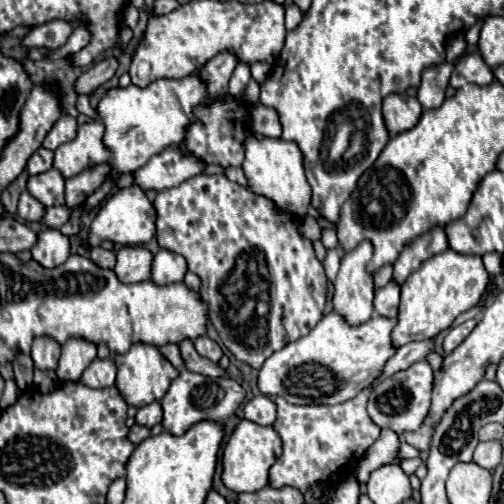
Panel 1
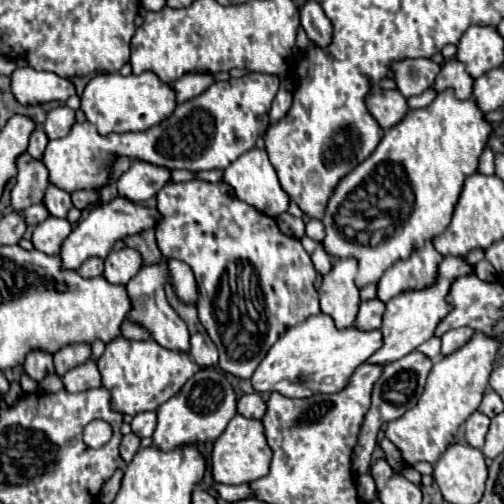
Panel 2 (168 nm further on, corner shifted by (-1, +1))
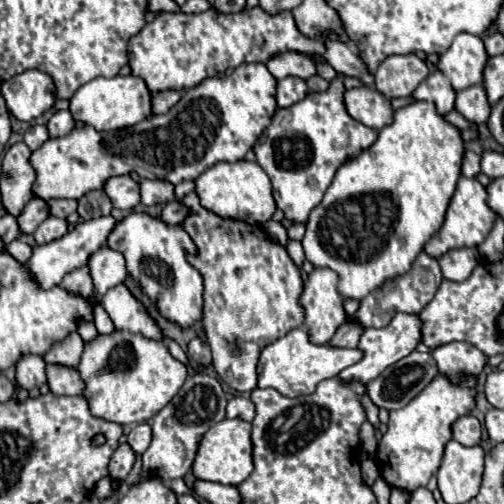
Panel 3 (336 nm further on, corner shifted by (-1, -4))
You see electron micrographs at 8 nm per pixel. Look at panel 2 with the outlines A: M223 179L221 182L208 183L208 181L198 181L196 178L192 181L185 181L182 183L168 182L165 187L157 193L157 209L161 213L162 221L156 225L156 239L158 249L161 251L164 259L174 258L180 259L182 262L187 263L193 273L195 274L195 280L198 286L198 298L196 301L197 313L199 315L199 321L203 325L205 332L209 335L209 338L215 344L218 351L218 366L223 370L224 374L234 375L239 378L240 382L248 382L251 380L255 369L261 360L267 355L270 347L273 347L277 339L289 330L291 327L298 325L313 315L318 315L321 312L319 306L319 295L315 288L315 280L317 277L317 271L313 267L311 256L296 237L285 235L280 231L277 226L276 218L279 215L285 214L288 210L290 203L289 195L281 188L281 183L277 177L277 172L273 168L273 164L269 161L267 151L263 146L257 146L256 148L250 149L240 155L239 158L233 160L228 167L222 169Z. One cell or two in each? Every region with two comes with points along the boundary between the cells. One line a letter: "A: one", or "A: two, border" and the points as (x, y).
A: two, border (221, 182), (224, 182), (229, 187), (233, 196), (275, 218)

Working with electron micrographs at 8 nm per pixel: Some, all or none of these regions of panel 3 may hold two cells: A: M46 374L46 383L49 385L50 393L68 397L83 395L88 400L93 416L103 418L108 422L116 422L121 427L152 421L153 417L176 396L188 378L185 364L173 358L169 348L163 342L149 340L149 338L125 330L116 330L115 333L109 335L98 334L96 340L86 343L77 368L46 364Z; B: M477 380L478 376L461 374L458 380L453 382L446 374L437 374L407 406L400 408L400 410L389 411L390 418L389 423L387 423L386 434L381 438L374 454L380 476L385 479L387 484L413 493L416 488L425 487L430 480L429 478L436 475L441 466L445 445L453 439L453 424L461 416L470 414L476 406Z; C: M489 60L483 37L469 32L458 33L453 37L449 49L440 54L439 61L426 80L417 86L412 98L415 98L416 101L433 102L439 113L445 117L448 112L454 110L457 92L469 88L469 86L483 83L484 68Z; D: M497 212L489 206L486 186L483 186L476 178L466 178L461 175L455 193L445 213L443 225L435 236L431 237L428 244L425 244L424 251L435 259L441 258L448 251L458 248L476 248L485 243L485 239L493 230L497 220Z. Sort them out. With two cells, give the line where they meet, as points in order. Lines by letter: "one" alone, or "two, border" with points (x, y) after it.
A: two, border (76, 368), (84, 382), (82, 394)
B: one
C: two, border (435, 68), (438, 68), (448, 78), (450, 84), (457, 91)
D: one

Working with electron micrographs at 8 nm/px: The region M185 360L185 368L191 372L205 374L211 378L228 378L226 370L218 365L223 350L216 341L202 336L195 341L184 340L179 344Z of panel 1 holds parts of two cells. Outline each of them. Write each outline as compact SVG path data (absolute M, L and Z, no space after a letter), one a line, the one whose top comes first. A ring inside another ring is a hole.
M208 336L197 338L194 343L194 348L204 359L210 360L213 363L220 362L223 355L223 350L216 341L211 340Z
M184 340L179 344L182 356L185 360L185 368L191 372L198 374L205 374L211 378L228 378L226 370L219 366L218 363L213 363L210 360L204 359L200 356L194 348L194 343L191 340Z

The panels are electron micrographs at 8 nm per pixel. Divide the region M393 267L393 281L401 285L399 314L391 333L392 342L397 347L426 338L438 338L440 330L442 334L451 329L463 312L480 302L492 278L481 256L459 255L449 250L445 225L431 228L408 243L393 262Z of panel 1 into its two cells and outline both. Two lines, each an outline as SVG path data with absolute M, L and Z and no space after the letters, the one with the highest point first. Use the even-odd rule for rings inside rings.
M445 225L431 228L431 231L408 243L403 252L398 255L398 259L393 262L393 281L402 285L412 272L419 271L424 261L447 250L449 250L449 243L448 236L445 235Z
M447 250L428 258L420 265L419 271L412 272L401 285L399 314L391 333L394 346L402 347L409 342L438 338L440 330L442 334L451 329L453 322L463 312L480 302L491 278L481 256L459 255Z

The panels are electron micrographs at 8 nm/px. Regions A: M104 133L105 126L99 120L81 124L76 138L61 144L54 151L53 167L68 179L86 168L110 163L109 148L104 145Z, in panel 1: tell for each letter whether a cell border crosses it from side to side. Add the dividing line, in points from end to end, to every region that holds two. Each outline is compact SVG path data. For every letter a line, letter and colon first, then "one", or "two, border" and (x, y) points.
A: one

